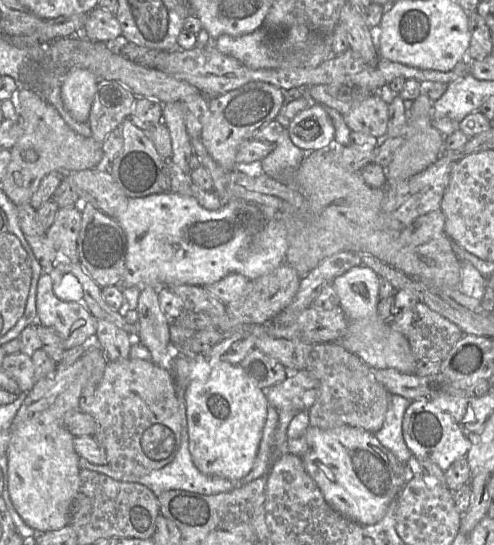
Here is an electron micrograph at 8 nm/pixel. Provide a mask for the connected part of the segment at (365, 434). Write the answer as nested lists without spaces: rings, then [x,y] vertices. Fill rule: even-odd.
[[[308,426],[305,438],[307,449],[301,459],[306,472],[334,511],[361,526],[379,522],[386,514],[390,503],[397,499],[403,486],[414,476],[408,474],[407,466],[403,466],[392,452],[381,445],[374,434],[361,428],[341,426],[323,430]]]

